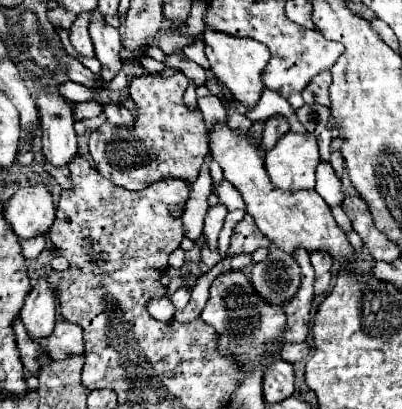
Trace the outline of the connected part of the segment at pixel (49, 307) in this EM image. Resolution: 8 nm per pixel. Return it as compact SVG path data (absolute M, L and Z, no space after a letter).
M45 276L37 280L37 284L29 290L25 298L25 306L21 310L21 322L25 324L29 336L39 344L43 336L49 336L57 322L57 300L55 290L47 282Z

